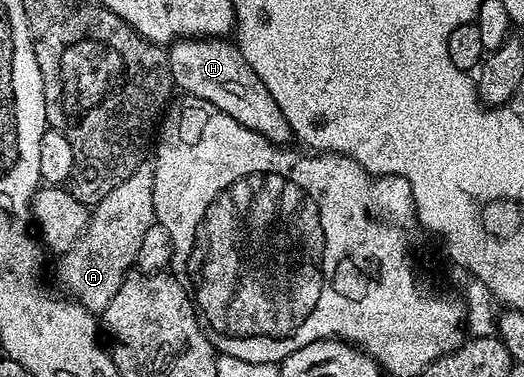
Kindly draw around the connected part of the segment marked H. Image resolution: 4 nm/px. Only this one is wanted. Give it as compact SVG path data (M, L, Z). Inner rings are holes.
M222 37L205 39L179 39L169 44L168 54L170 68L174 78L174 86L183 96L191 95L200 101L208 101L208 105L216 105L220 113L228 113L228 117L240 121L248 129L260 133L269 143L286 145L294 139L292 129L288 125L288 117L280 113L280 105L268 93L268 85L260 81L258 74L244 61L241 51L233 42Z

